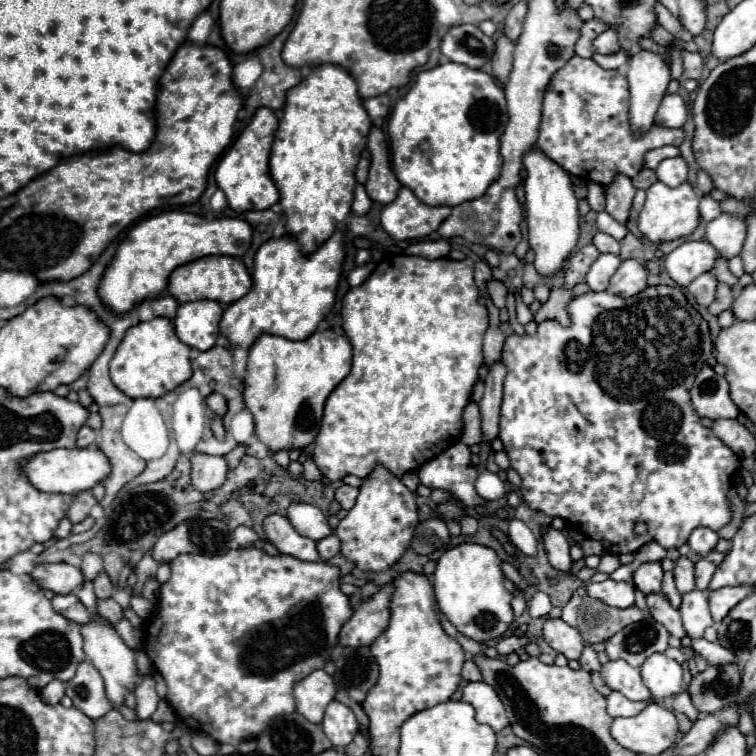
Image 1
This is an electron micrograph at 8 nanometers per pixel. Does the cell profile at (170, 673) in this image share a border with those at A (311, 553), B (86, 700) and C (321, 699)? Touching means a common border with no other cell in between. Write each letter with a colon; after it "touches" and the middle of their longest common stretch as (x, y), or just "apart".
A: touches (297, 557)
B: apart
C: touches (297, 682)

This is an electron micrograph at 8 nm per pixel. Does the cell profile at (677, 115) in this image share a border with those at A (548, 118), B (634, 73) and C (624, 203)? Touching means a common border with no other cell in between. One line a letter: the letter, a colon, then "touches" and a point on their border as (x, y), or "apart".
A: touches (667, 127)
B: touches (657, 109)
C: apart

